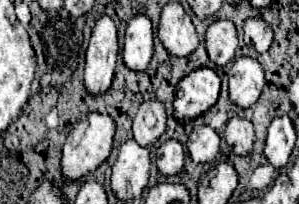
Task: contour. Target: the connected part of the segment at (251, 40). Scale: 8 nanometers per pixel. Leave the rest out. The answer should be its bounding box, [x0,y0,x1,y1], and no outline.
[244,18,274,54]

